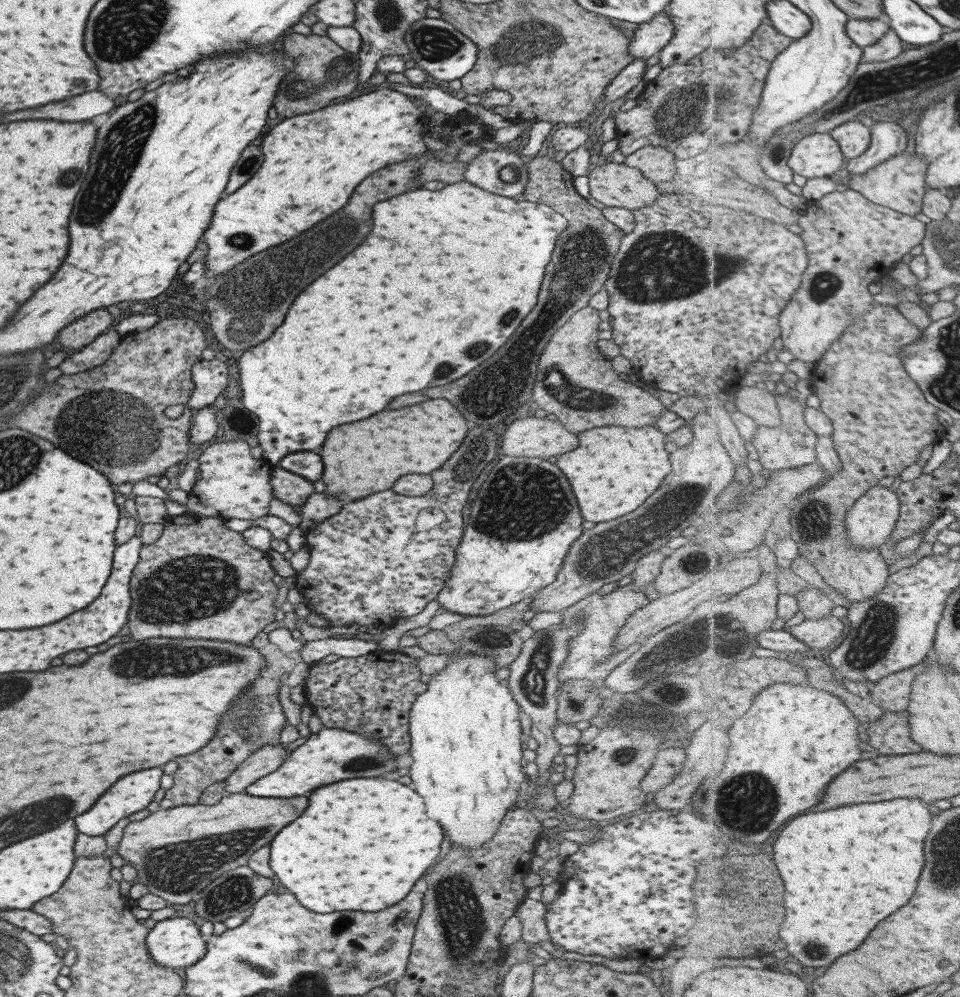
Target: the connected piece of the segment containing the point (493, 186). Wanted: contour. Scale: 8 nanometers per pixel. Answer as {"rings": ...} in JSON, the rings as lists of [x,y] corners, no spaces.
{"rings":[[[481,149],[481,153],[467,162],[463,178],[487,192],[520,198],[527,180],[526,159],[505,149]]]}

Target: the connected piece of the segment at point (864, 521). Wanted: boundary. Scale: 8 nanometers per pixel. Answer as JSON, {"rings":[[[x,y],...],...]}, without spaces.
{"rings":[[[875,485],[875,488],[871,488],[869,492],[859,498],[847,515],[846,525],[851,544],[861,550],[873,550],[882,544],[887,544],[898,527],[901,514],[902,502],[897,492]]]}

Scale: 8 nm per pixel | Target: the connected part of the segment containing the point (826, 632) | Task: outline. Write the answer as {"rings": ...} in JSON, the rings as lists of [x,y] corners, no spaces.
{"rings":[[[829,614],[819,619],[804,619],[787,630],[807,644],[811,651],[819,652],[839,640],[839,636],[845,632],[845,622],[841,617]]]}

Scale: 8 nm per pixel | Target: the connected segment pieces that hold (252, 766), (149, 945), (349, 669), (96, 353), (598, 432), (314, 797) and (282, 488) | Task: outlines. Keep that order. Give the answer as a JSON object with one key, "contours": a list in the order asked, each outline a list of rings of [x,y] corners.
{"contours":[[[[277,743],[274,745],[263,745],[258,749],[255,749],[242,763],[239,763],[235,770],[224,779],[225,788],[224,790],[231,793],[244,792],[244,788],[249,786],[254,780],[269,774],[273,770],[277,770],[279,765],[288,757],[290,752],[285,751],[285,745]]],[[[189,918],[159,920],[144,937],[149,958],[157,965],[180,973],[201,960],[206,952],[206,938]]],[[[377,649],[355,658],[339,657],[329,663],[310,663],[302,685],[305,703],[327,728],[357,731],[364,737],[383,743],[395,757],[410,748],[408,712],[413,699],[426,689],[421,683],[417,658],[398,651]]],[[[113,328],[108,329],[105,334],[101,333],[93,342],[63,359],[57,367],[63,375],[72,375],[99,366],[109,358],[111,351],[119,344],[120,337]]],[[[653,426],[591,428],[579,432],[577,440],[577,448],[561,454],[555,466],[565,474],[577,498],[579,512],[589,522],[607,522],[633,512],[671,470],[667,452],[663,450],[663,434]]],[[[351,778],[351,780],[339,780],[333,784],[325,784],[315,788],[309,798],[307,798],[307,808],[303,810],[301,816],[297,816],[293,822],[289,822],[285,828],[281,828],[275,838],[271,840],[269,848],[268,865],[271,866],[275,878],[299,900],[301,906],[305,906],[307,910],[319,912],[319,914],[327,914],[327,912],[341,912],[341,910],[365,910],[365,912],[375,912],[381,910],[385,906],[391,906],[395,902],[399,902],[403,896],[407,896],[407,892],[411,890],[411,886],[415,884],[415,880],[419,880],[425,870],[433,864],[433,858],[439,854],[439,844],[441,844],[441,828],[435,820],[429,820],[425,816],[425,808],[421,798],[409,790],[407,786],[395,782],[395,780],[385,780],[385,778]]],[[[277,466],[269,472],[269,482],[272,486],[272,496],[291,506],[302,505],[305,499],[313,493],[311,481]]]]}

